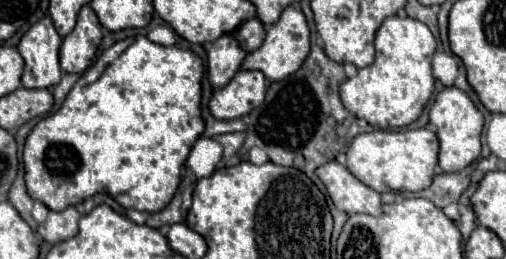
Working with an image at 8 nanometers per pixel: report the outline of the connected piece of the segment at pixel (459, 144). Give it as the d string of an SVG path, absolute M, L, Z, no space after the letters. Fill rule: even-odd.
M445 88L437 94L435 104L429 110L429 124L439 138L439 166L443 172L459 172L481 154L481 130L483 114L473 106L471 98L459 88Z

